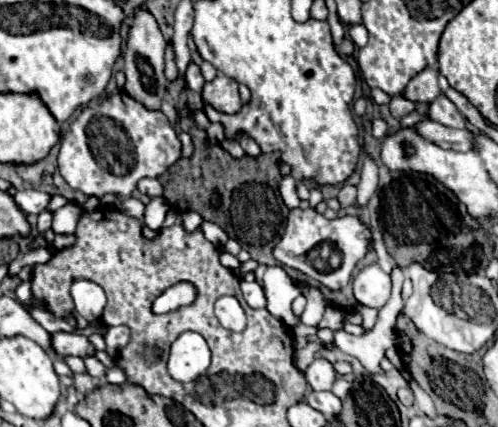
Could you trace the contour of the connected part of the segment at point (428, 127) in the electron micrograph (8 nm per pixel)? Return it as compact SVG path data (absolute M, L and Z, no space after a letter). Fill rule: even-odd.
M423 121L415 125L415 129L419 129L419 133L427 141L433 141L443 149L453 149L453 151L475 149L475 135L469 129L451 129L435 121Z

